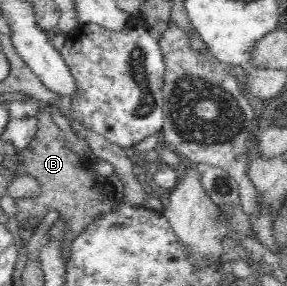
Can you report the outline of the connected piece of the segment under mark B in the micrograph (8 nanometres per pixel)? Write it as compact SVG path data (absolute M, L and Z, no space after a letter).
M50 107L41 109L36 114L38 120L38 130L32 142L26 146L26 149L18 152L16 160L20 162L22 170L29 176L37 179L41 187L41 194L35 198L16 198L17 207L16 218L19 223L36 218L40 223L45 214L51 210L59 212L59 219L64 222L63 236L61 241L62 257L65 261L71 254L71 244L87 226L99 216L107 214L109 210L115 210L116 205L111 202L109 197L105 197L103 188L99 190L97 186L103 184L103 177L87 167L89 161L81 159L67 147L67 140L61 136L61 128L51 117Z

